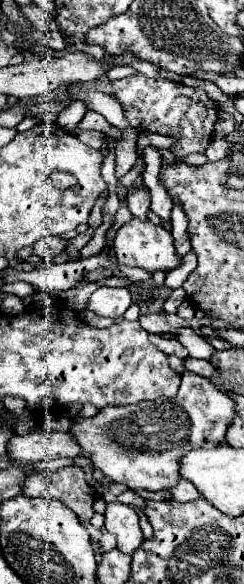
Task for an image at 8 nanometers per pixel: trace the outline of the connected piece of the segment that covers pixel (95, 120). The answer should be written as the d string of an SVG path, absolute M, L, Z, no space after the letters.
M88 113L84 119L82 119L82 123L80 123L80 127L86 127L86 129L96 129L96 131L102 131L104 135L108 135L108 137L112 137L112 139L120 139L120 129L116 129L116 127L112 127L100 113Z

